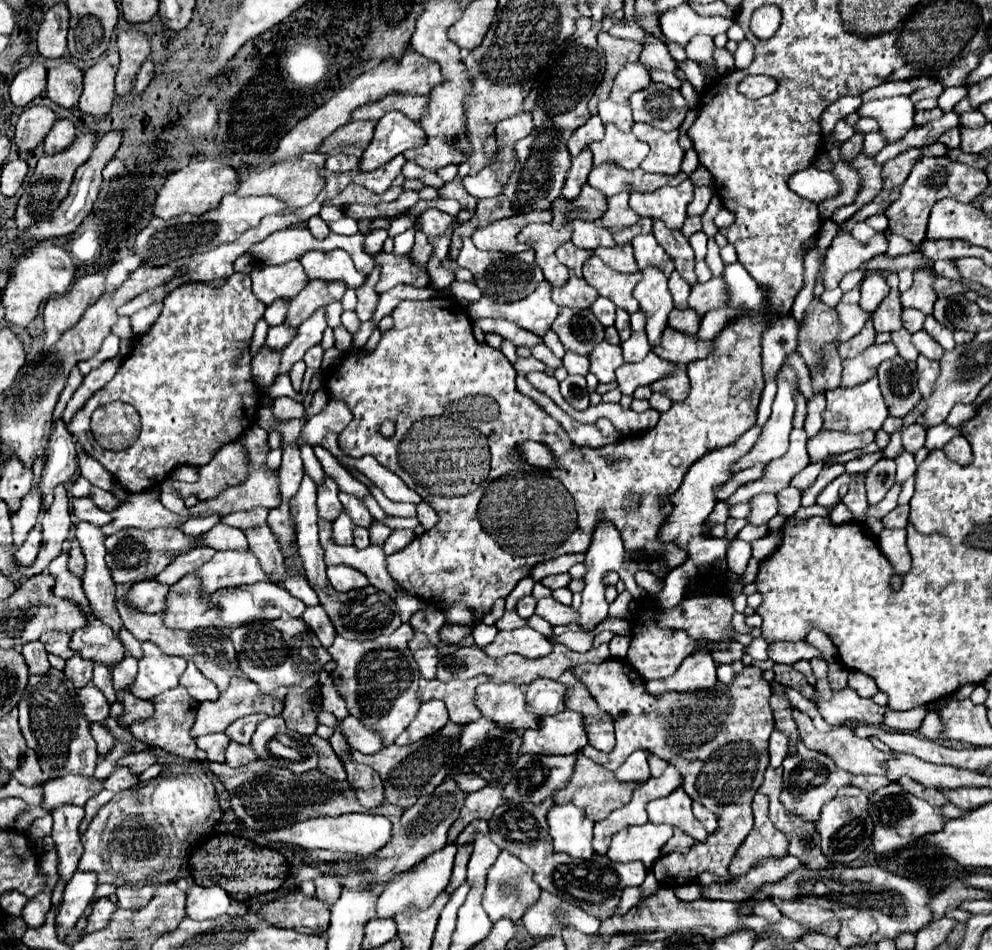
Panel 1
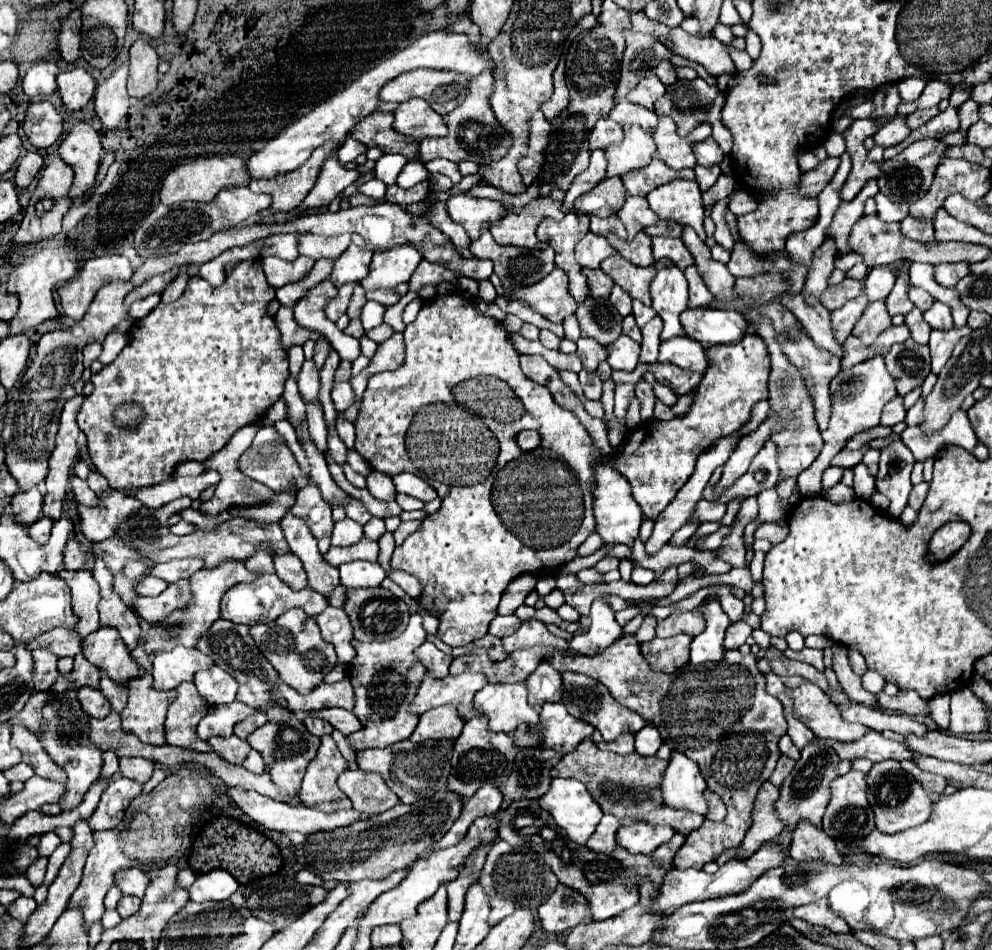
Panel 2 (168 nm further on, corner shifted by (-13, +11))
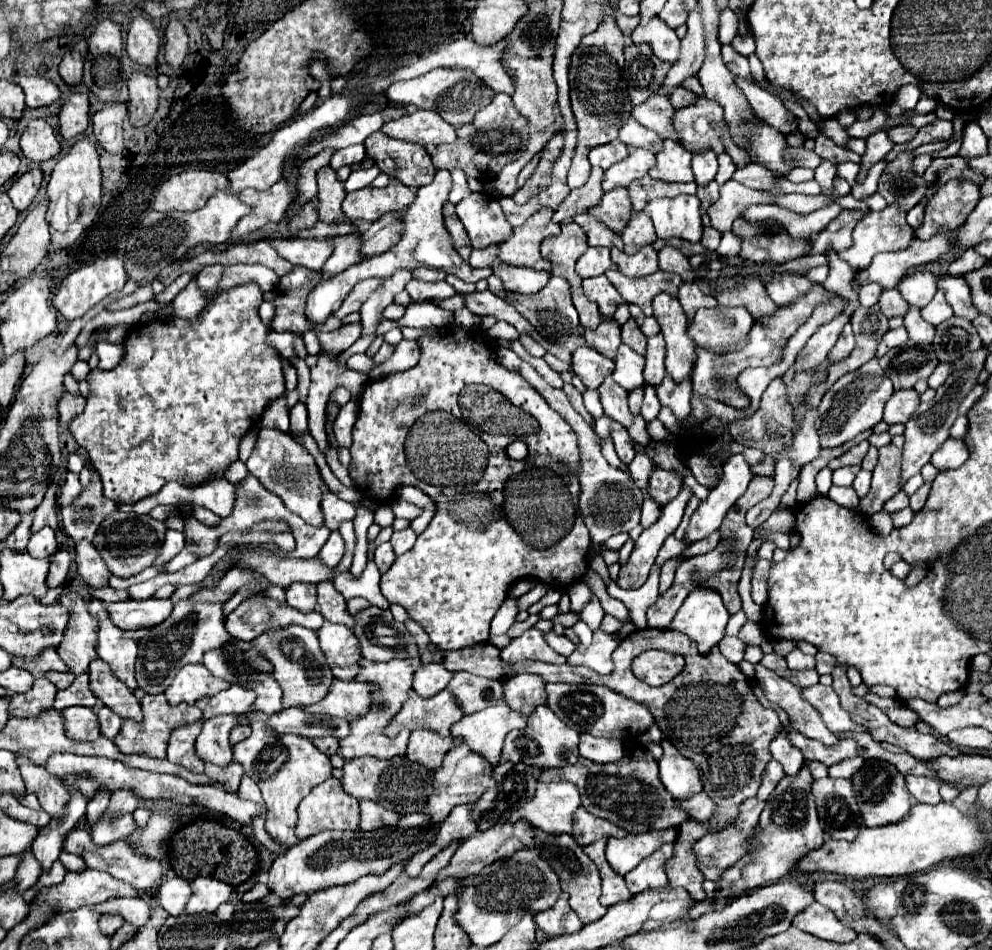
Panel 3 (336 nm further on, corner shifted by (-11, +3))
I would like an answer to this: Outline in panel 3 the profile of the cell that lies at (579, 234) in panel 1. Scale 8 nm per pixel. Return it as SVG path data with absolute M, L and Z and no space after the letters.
M582 213L582 215L576 215L574 217L574 221L586 231L586 235L588 235L588 245L592 245L592 247L618 247L618 249L622 249L622 239L620 239L620 235L618 233L614 233L614 231L610 231L602 221L598 221L596 217L592 217L592 215L588 215L588 213Z

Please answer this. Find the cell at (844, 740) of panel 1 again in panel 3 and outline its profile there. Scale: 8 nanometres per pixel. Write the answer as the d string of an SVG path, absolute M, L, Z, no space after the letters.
M756 665L756 679L764 695L788 713L790 723L798 733L810 739L818 739L824 745L836 745L838 737L824 725L820 713L816 713L816 709L804 701L802 689L798 685L792 685L762 665Z

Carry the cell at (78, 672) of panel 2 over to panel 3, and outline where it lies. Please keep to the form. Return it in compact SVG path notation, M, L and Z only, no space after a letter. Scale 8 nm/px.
M82 673L80 677L74 679L74 683L70 687L60 689L56 693L56 701L54 701L56 709L62 711L72 705L84 705L84 707L96 705L96 697L94 697L94 693L90 693L90 685L88 685L88 673Z

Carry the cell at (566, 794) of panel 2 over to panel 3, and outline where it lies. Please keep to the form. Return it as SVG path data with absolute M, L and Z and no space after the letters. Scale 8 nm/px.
M538 783L532 801L516 809L510 821L526 819L550 835L572 835L572 815L580 807L580 793L572 783Z

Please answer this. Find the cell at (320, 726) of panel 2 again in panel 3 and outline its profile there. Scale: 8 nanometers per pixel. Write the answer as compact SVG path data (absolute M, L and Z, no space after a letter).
M316 737L316 739L312 739L312 743L326 755L336 753L336 749L338 749L338 739L336 737Z

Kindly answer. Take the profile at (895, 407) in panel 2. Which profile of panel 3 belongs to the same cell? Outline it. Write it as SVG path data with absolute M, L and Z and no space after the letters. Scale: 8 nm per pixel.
M914 389L896 391L886 403L884 421L888 425L908 423L908 417L912 417L912 413L918 409L918 405L920 405L920 395Z

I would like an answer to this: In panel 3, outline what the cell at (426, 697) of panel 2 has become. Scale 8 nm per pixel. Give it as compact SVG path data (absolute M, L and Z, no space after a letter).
M412 689L410 699L404 703L400 713L396 713L392 723L386 727L386 733L388 733L388 737L396 737L402 729L414 731L416 727L418 729L426 727L426 729L432 729L432 731L440 733L442 737L446 737L446 735L450 735L452 723L460 721L462 717L464 717L464 711L448 689L436 693L430 699L420 697Z

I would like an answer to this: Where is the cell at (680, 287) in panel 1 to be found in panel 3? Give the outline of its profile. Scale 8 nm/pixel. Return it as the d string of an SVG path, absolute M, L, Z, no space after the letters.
M682 283L678 291L678 301L686 313L688 319L694 317L694 313L702 307L716 307L718 301L710 295L704 295L696 283Z

